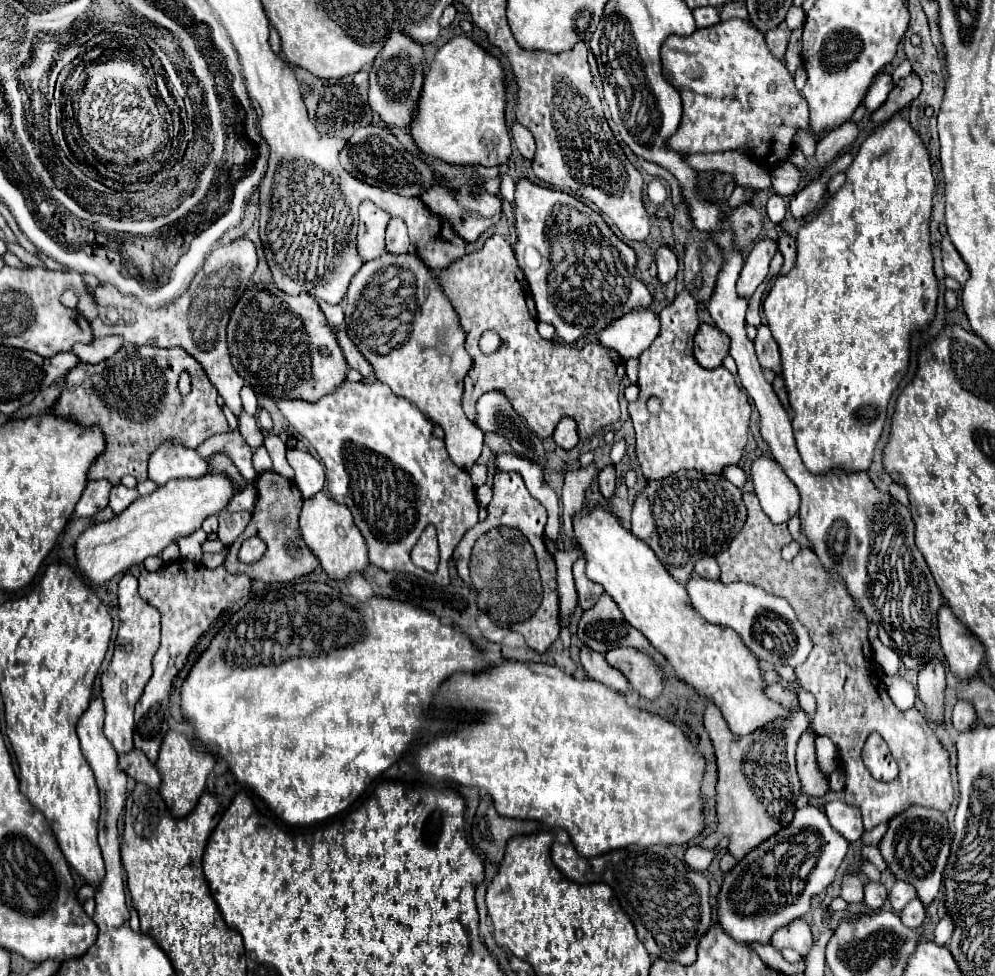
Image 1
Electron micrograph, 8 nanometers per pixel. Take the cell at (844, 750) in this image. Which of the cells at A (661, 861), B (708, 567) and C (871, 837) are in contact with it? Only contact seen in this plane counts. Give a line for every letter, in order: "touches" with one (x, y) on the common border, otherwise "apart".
A: apart
B: touches (718, 566)
C: touches (875, 825)

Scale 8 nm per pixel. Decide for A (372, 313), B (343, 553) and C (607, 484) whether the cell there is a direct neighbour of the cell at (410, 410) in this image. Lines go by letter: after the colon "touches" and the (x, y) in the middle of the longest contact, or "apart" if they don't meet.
A: touches (407, 400)
B: touches (355, 524)
C: apart

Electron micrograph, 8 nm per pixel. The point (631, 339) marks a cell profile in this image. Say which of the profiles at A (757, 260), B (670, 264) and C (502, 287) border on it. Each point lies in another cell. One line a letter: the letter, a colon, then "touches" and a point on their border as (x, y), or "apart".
A: apart
B: apart
C: touches (611, 349)

